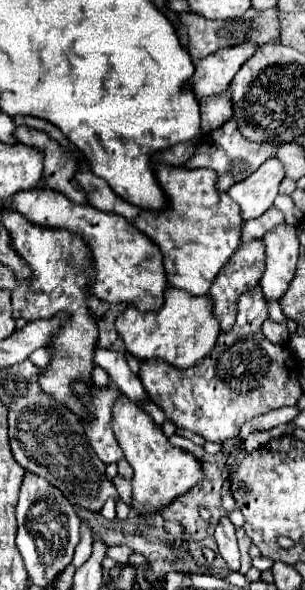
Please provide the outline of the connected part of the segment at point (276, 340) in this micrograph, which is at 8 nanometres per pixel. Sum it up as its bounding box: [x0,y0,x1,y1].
[263,320,289,344]

